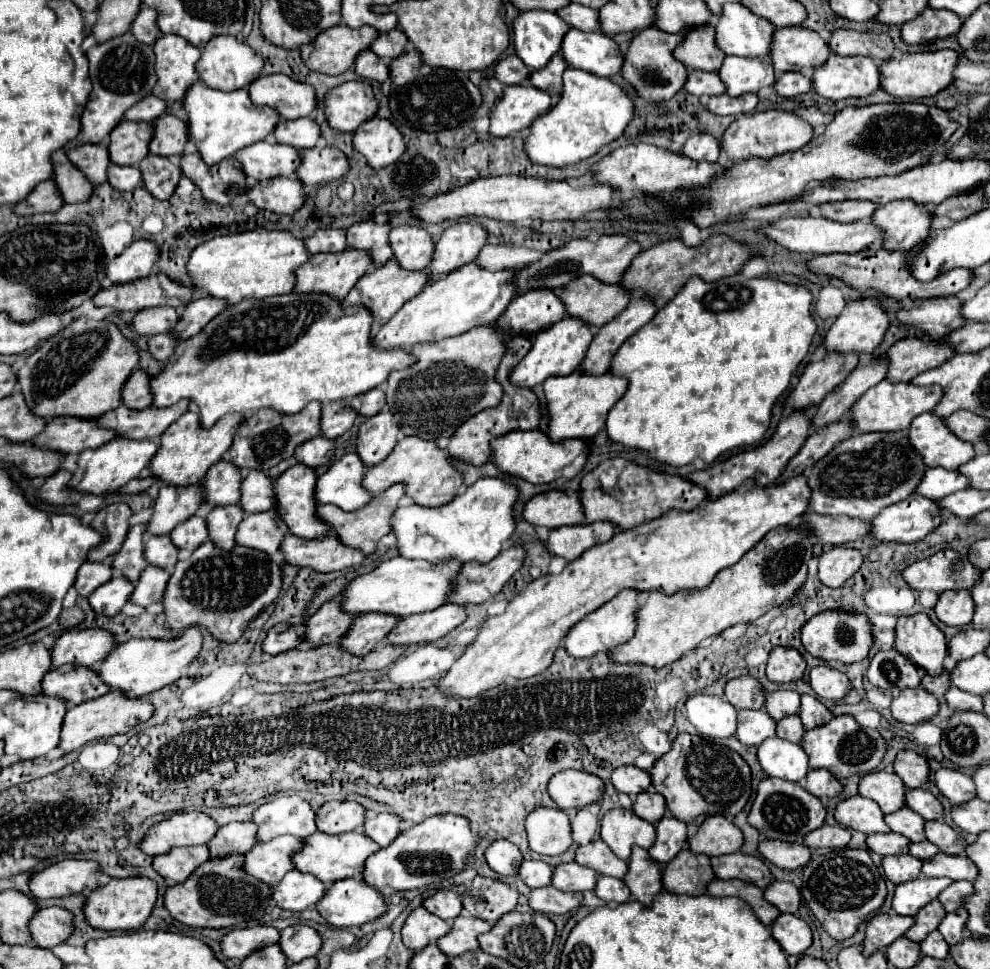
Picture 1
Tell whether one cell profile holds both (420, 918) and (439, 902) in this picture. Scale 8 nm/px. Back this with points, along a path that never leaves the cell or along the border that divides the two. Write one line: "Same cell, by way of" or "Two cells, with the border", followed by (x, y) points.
Two cells, with the border (423, 905), (431, 914), (436, 914), (439, 918), (451, 922)

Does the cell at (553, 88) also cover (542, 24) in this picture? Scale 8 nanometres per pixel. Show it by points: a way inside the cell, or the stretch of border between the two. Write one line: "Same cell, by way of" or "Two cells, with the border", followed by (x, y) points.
Two cells, with the border (532, 70), (543, 69), (547, 65), (547, 62), (549, 62), (549, 60), (555, 54), (560, 53)

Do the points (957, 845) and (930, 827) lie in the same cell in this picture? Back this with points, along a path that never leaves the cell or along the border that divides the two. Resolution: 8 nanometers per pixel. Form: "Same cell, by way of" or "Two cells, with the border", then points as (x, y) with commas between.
Same cell, by way of (940, 842)

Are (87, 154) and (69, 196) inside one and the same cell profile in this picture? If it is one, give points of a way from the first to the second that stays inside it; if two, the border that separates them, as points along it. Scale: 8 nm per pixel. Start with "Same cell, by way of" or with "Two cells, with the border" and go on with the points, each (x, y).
Two cells, with the border (66, 150), (67, 158), (71, 161), (71, 164), (76, 166), (91, 184), (95, 185)

